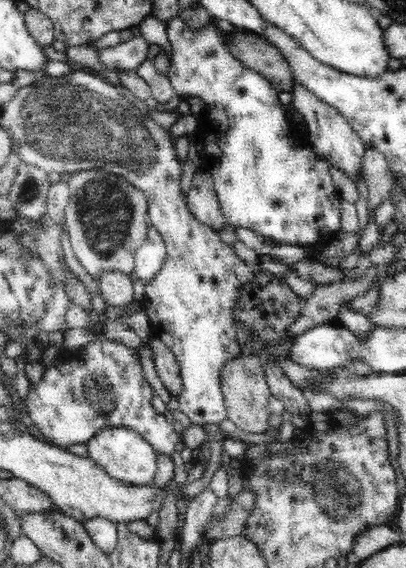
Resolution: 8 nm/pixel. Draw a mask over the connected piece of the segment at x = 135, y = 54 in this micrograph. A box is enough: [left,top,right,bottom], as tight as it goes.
[99,36,150,70]

